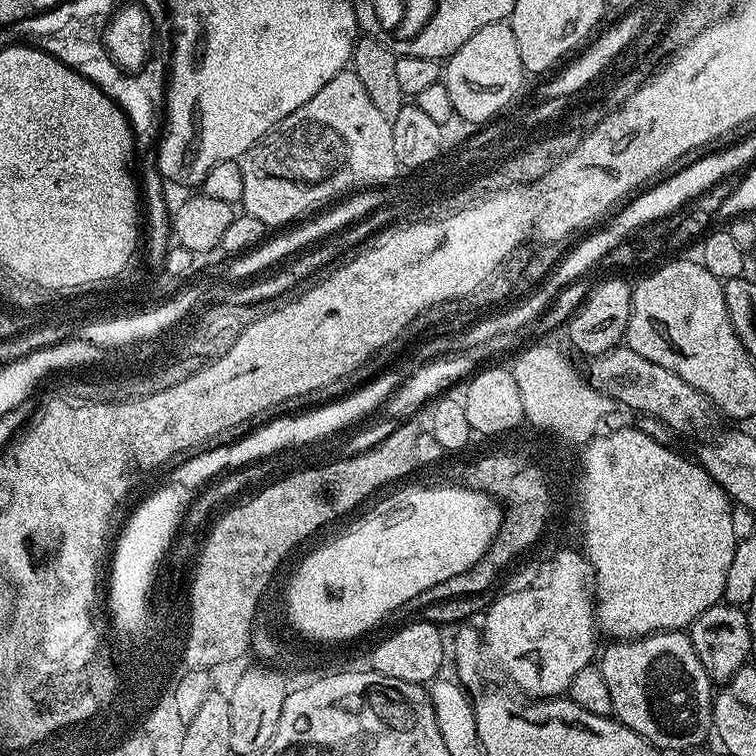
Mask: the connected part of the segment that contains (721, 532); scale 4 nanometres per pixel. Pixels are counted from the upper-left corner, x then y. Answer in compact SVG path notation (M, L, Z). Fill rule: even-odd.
M639 427L632 432L621 434L601 440L598 436L588 444L590 450L587 455L587 464L584 466L584 506L585 519L588 526L588 548L592 553L592 559L588 561L591 575L594 577L594 607L596 610L596 622L601 633L604 632L613 641L639 640L642 636L651 636L654 632L674 632L687 629L703 614L706 609L721 603L724 588L728 585L730 574L730 562L734 562L736 545L738 543L734 534L733 501L706 474L706 470L700 467L695 459L687 460L676 452L671 452L668 444L659 444L654 438L650 438Z

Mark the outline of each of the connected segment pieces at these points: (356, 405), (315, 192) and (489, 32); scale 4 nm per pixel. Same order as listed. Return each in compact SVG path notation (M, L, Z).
M386 375L384 379L371 380L365 383L364 392L360 392L360 395L353 396L342 404L324 408L324 411L319 411L315 407L301 411L299 414L280 414L282 416L278 417L277 420L269 419L263 430L253 435L252 439L245 440L240 445L230 445L228 448L222 445L218 447L218 450L208 450L208 456L196 456L196 460L192 460L192 464L184 464L184 468L180 468L180 472L172 478L180 479L181 483L184 484L197 484L203 480L203 475L212 475L212 472L220 471L224 465L253 465L251 457L254 456L259 461L260 452L264 453L266 458L272 458L275 452L280 452L283 448L296 448L299 444L312 444L315 440L324 440L327 436L332 436L335 432L340 432L343 428L358 423L363 416L370 415L384 399L387 401L399 388L396 376Z
M351 70L339 72L334 78L330 78L330 82L326 82L326 86L322 86L322 90L318 94L314 94L314 98L310 98L310 102L306 102L306 106L298 106L298 110L294 110L294 114L290 114L282 122L274 125L249 152L244 153L242 159L239 161L242 180L242 194L239 203L242 207L244 206L243 211L249 216L258 218L258 222L262 222L265 229L280 230L285 226L295 225L297 222L327 209L329 205L339 201L345 194L356 190L356 182L360 182L364 178L366 156L388 156L390 148L394 148L392 121L382 118L382 114L375 108L374 102L370 102L370 94L366 94L362 82L358 82L358 74L356 72Z
M511 23L482 26L466 46L462 46L442 68L442 82L450 90L452 111L474 126L483 125L501 115L515 101L526 73L522 54L518 54L518 38L514 38Z

